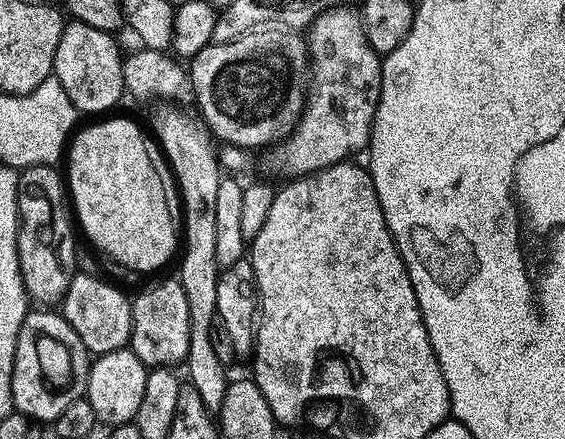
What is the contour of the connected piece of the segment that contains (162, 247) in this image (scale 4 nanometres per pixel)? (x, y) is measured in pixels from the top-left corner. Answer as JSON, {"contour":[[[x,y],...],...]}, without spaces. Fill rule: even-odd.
{"contour":[[[114,116],[91,121],[94,123],[80,132],[78,130],[69,143],[68,194],[72,199],[72,210],[81,233],[83,230],[108,257],[115,258],[120,265],[127,266],[130,270],[150,274],[153,270],[160,269],[173,256],[174,249],[175,254],[179,249],[180,234],[176,229],[176,218],[175,215],[174,218],[170,215],[166,186],[162,183],[162,174],[158,171],[149,148],[146,147],[146,138],[142,135],[141,128],[130,118],[110,117]]]}

